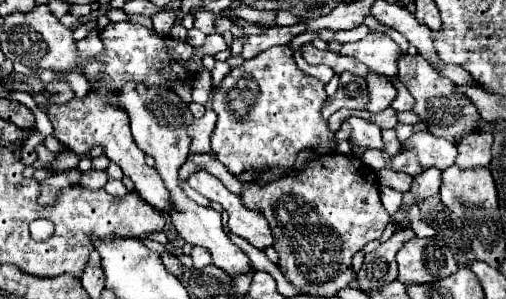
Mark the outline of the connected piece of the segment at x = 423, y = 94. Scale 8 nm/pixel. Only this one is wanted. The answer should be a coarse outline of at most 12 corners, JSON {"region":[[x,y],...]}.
{"region":[[420,54],[398,60],[414,112],[456,144],[480,114]]}

